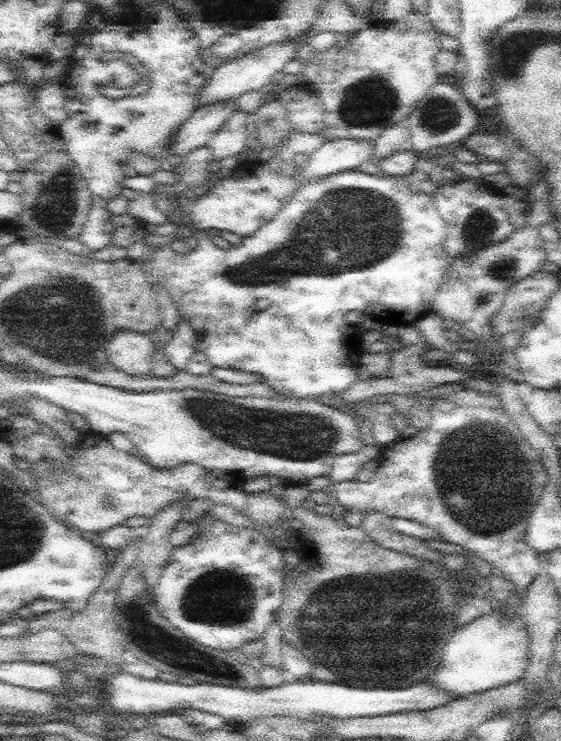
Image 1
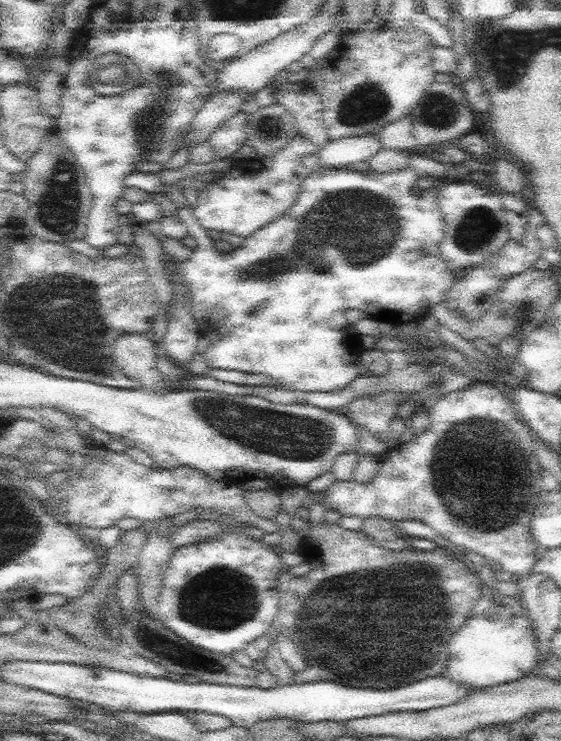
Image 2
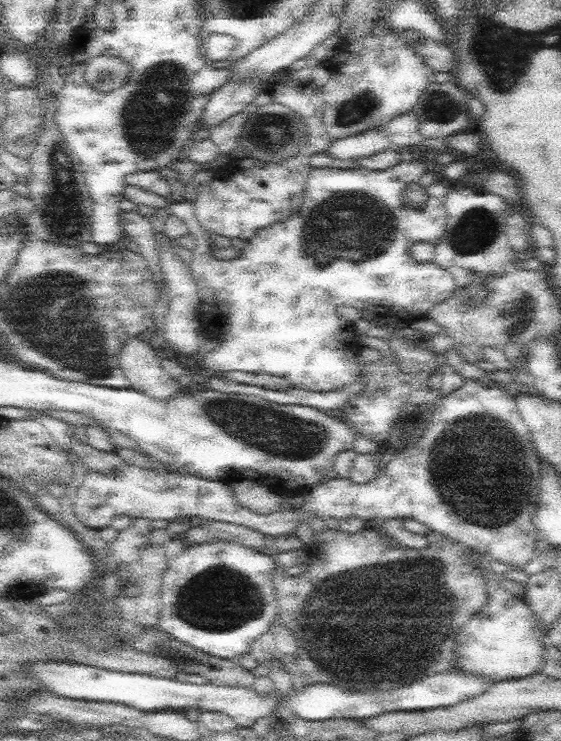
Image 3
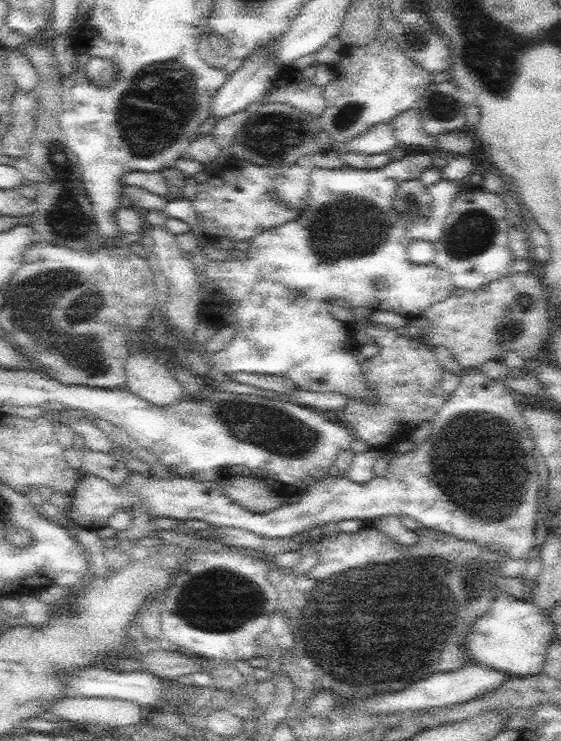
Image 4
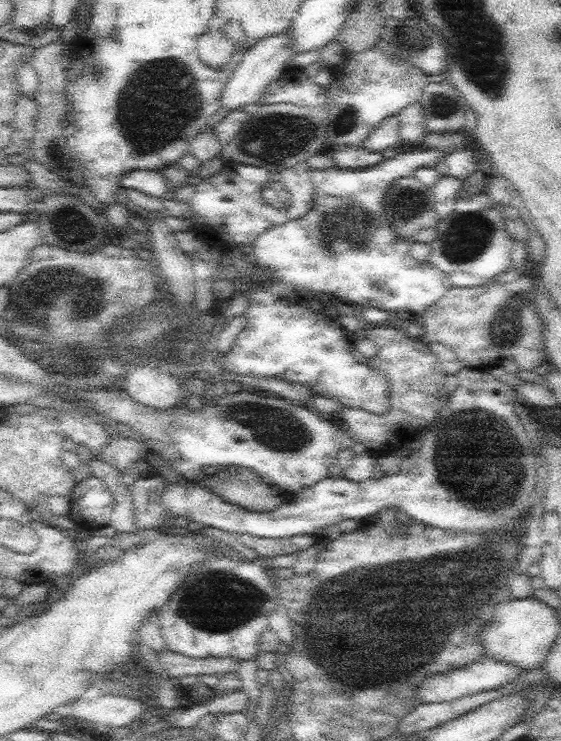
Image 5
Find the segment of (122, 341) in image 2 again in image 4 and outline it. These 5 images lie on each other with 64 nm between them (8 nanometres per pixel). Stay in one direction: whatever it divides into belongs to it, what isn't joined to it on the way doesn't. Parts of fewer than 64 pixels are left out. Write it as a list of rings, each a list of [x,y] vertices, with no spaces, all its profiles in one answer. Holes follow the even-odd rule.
[[[130,346],[126,361],[126,374],[129,391],[136,396],[141,396],[150,404],[158,406],[170,406],[184,397],[182,383],[166,366],[158,363],[154,356],[148,356],[148,351],[141,348]]]

